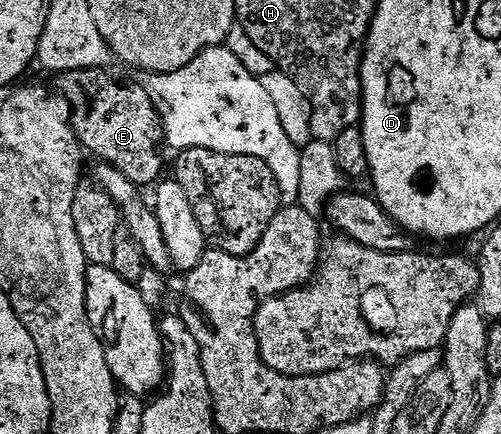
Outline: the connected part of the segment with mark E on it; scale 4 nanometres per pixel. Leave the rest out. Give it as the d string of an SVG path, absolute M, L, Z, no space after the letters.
M84 68L62 72L56 77L71 117L73 132L86 153L119 170L135 185L156 185L162 179L161 152L163 129L161 116L140 83L116 80L104 68Z

